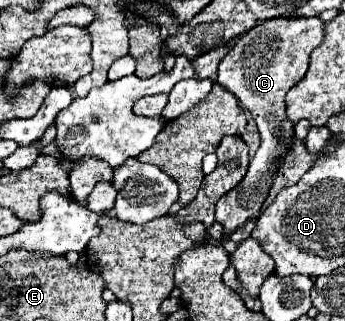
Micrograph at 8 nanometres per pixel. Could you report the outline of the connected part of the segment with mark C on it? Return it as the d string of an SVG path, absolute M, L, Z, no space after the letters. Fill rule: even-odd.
M319 17L301 19L269 19L245 33L237 45L221 59L217 71L217 83L231 91L241 105L245 105L261 133L261 145L249 163L243 181L225 193L215 211L215 221L225 229L237 229L251 219L257 219L261 207L269 195L277 173L277 161L281 161L285 149L295 141L295 125L285 117L285 95L299 83L309 67L309 53L323 39L323 21Z

